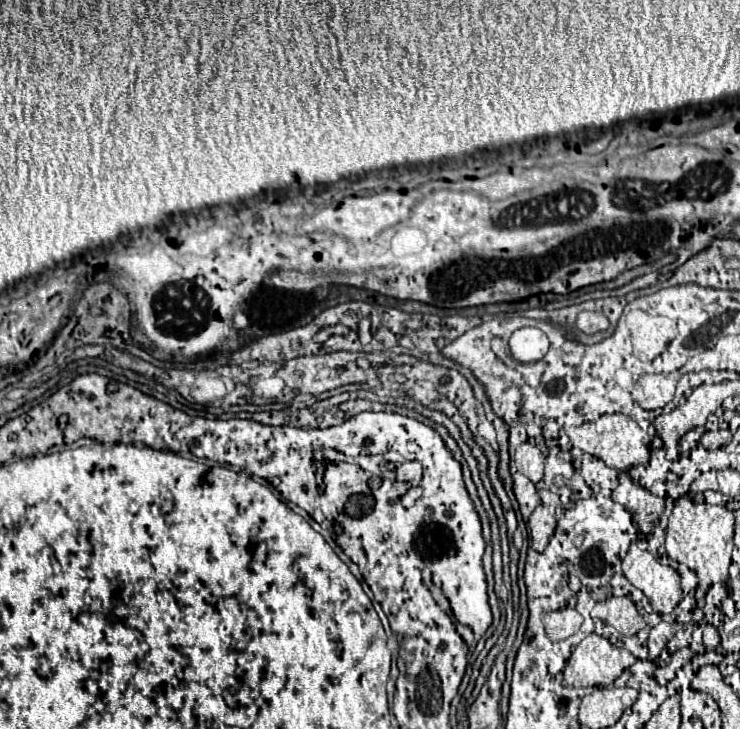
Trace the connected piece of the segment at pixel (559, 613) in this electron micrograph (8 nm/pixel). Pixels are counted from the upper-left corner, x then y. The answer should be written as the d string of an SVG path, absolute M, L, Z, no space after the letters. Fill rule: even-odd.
M565 606L545 614L543 624L547 637L552 642L567 639L576 633L582 625L581 614L573 607Z

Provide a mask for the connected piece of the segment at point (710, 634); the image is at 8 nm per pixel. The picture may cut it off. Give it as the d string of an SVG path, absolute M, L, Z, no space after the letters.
M707 624L703 627L703 645L706 651L716 650L717 653L722 653L720 641L721 639L715 639L714 626Z

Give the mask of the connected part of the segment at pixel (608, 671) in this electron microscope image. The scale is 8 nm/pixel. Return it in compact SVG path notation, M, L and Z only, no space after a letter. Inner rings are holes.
M596 634L585 637L570 657L566 659L562 684L574 688L610 685L636 662L629 651Z

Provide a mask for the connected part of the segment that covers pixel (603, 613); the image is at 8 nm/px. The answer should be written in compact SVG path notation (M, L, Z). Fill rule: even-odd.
M610 597L598 603L600 620L614 627L623 636L636 635L645 627L645 621L627 597Z

